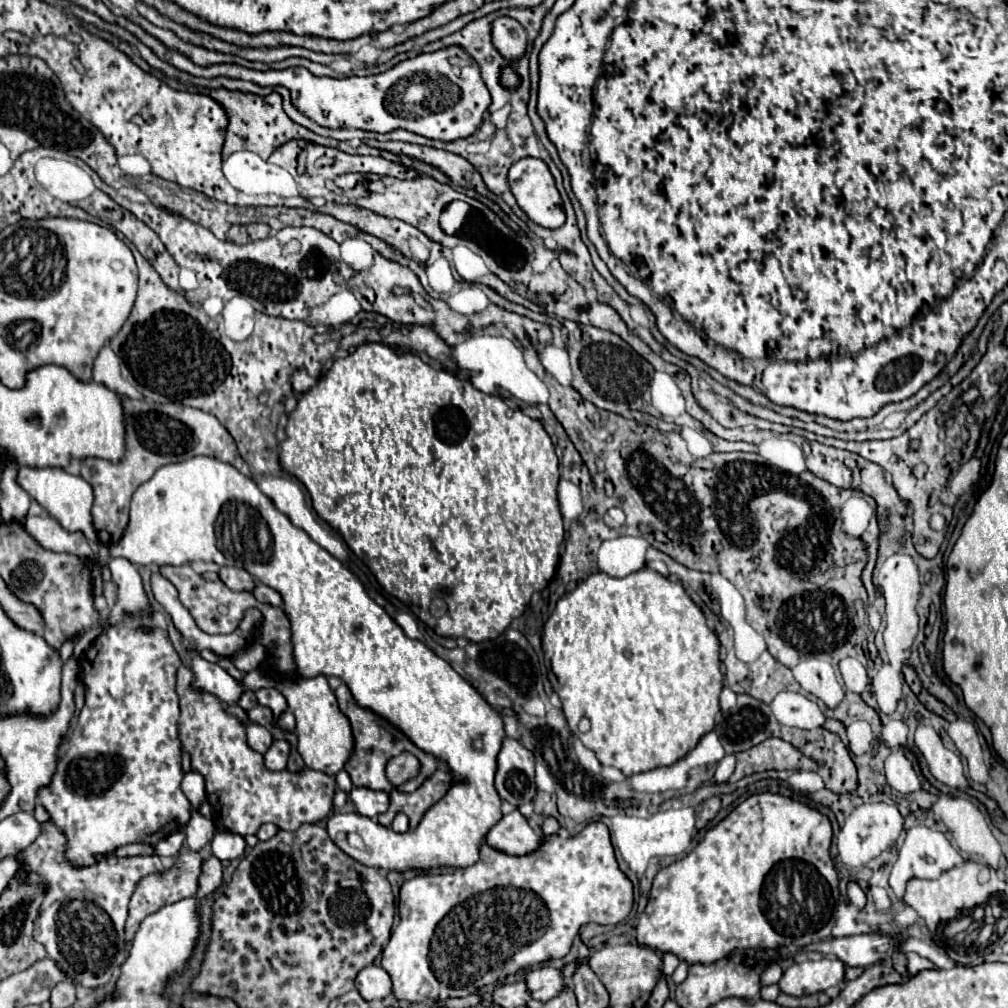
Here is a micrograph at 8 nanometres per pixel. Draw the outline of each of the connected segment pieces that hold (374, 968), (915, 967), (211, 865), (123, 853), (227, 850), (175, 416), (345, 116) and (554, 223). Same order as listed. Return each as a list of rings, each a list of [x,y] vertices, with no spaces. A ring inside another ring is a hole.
[[[368,965],[358,973],[356,989],[366,1001],[382,1001],[392,993],[390,975],[380,965]]]
[[[908,953],[906,957],[908,957],[908,973],[910,973],[910,977],[920,973],[922,969],[934,969],[936,967],[932,961],[928,961],[928,959],[924,959],[924,957],[916,955],[916,953]]]
[[[208,855],[204,859],[204,871],[200,871],[200,891],[194,895],[196,899],[202,899],[210,893],[214,893],[222,883],[222,865],[214,855]]]
[[[132,843],[132,845],[126,845],[122,849],[116,849],[112,855],[118,855],[118,857],[134,857],[134,855],[152,855],[152,853],[156,853],[152,845]]]
[[[216,831],[214,839],[212,839],[212,853],[220,859],[220,861],[232,861],[242,857],[246,849],[246,843],[240,835],[234,835],[230,831]]]
[[[120,397],[124,409],[124,429],[126,429],[126,453],[118,463],[104,459],[82,459],[80,475],[94,489],[92,519],[94,529],[102,545],[116,545],[128,527],[128,507],[136,487],[146,483],[162,465],[180,463],[196,455],[216,457],[224,463],[232,463],[236,455],[236,443],[228,431],[210,413],[194,407],[184,407],[182,403],[152,403],[146,399]]]
[[[444,47],[434,53],[422,53],[384,73],[368,77],[316,77],[304,67],[294,69],[292,77],[294,89],[298,89],[294,91],[294,105],[318,125],[332,129],[352,127],[388,133],[402,127],[428,139],[456,141],[470,137],[480,127],[482,115],[490,105],[490,95],[480,77],[480,67],[462,47]],[[414,87],[422,89],[416,99],[408,95]]]
[[[524,157],[520,161],[516,161],[510,167],[508,173],[508,185],[512,195],[516,197],[520,209],[538,225],[548,227],[548,229],[558,229],[560,225],[564,225],[564,211],[562,211],[562,201],[560,201],[560,193],[554,185],[554,177],[548,171],[546,163],[542,159],[534,159],[534,157]]]

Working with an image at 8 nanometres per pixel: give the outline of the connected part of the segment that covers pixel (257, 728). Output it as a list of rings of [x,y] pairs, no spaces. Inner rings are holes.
[[[248,723],[246,725],[246,741],[248,741],[248,747],[254,749],[256,753],[266,753],[266,749],[272,745],[272,733],[262,727],[262,725],[256,725],[256,723]]]

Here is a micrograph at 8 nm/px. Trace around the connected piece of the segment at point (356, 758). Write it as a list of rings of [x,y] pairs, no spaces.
[[[344,683],[334,691],[334,695],[336,695],[336,699],[338,699],[340,711],[348,717],[350,727],[352,727],[354,751],[352,751],[352,755],[350,755],[350,759],[348,759],[348,763],[346,763],[344,769],[346,769],[348,775],[352,777],[354,787],[368,787],[368,789],[376,789],[376,791],[386,791],[386,793],[390,793],[394,787],[392,787],[392,783],[386,779],[384,767],[386,767],[386,763],[388,763],[390,757],[400,755],[400,753],[404,753],[404,751],[408,751],[408,753],[412,753],[412,755],[418,757],[418,761],[420,761],[420,771],[418,771],[418,775],[416,775],[414,779],[410,779],[408,783],[400,785],[400,787],[398,787],[400,791],[406,791],[406,793],[416,791],[416,789],[422,785],[422,781],[428,779],[428,775],[432,775],[432,771],[436,771],[438,759],[436,759],[434,755],[428,755],[428,753],[424,753],[422,749],[418,749],[402,731],[398,731],[396,727],[392,727],[386,719],[378,717],[376,713],[372,713],[372,711],[368,711],[368,709],[362,709],[362,707],[354,701],[350,689],[348,689]]]

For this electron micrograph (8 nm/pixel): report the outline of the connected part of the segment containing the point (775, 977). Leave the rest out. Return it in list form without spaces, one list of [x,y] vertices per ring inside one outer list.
[[[772,963],[764,973],[762,973],[762,987],[768,987],[768,985],[774,985],[778,983],[782,977],[782,969],[778,963]]]

